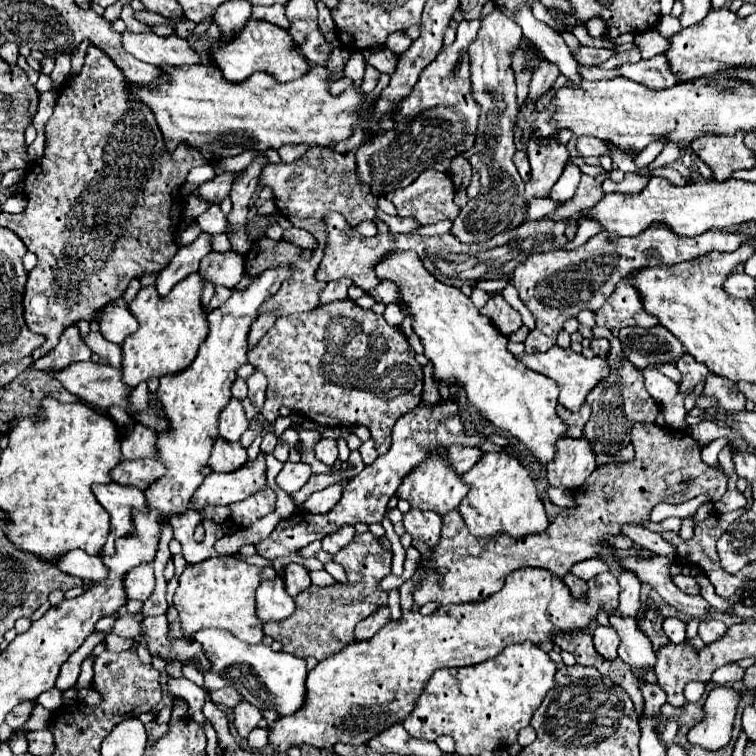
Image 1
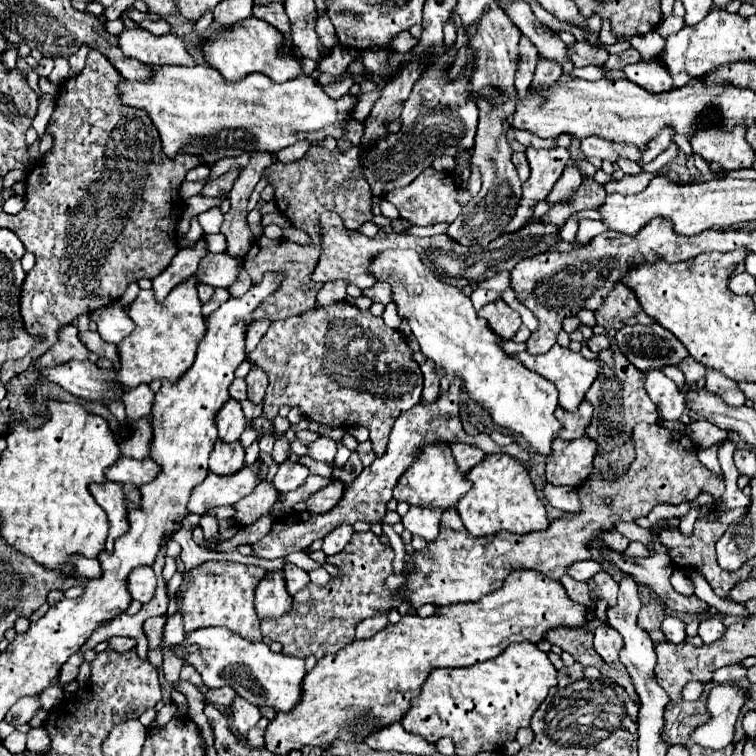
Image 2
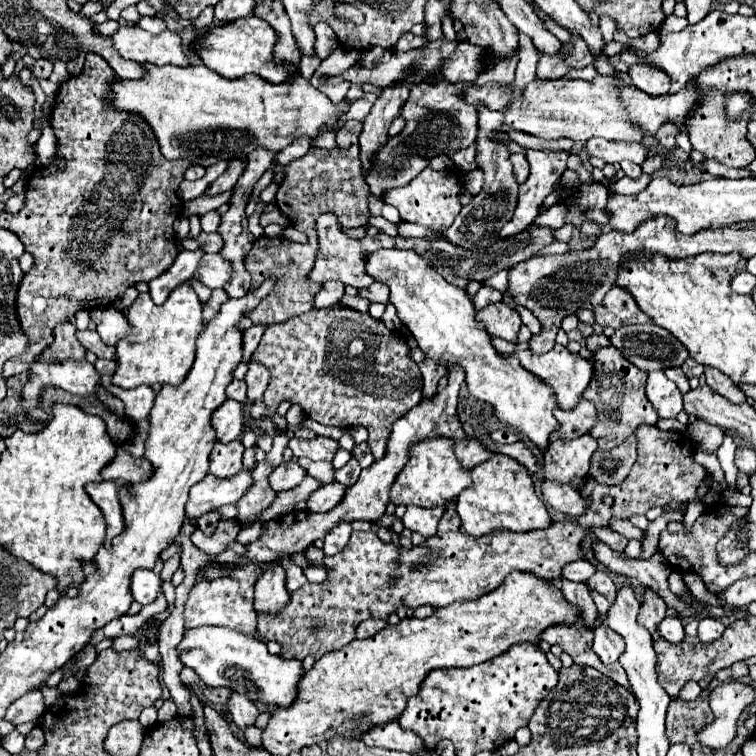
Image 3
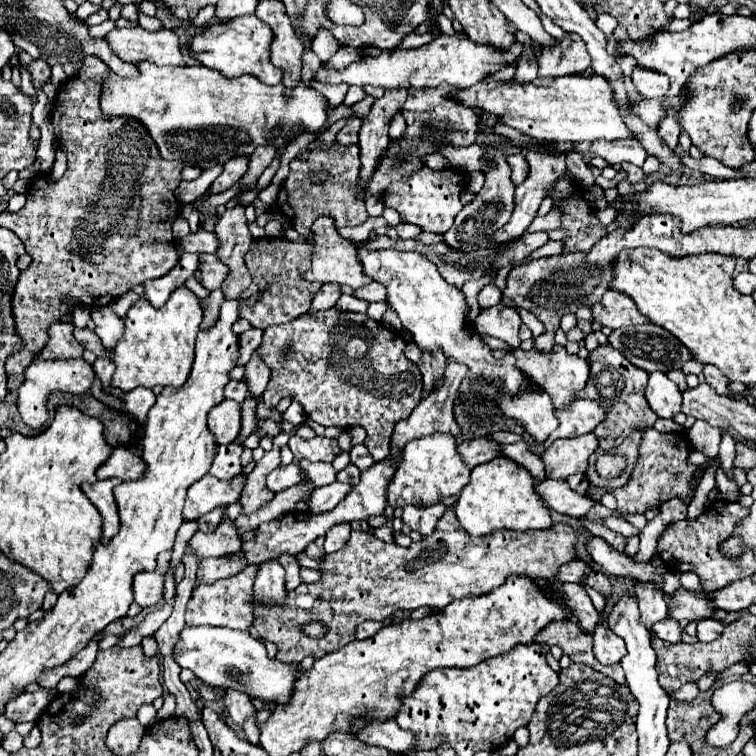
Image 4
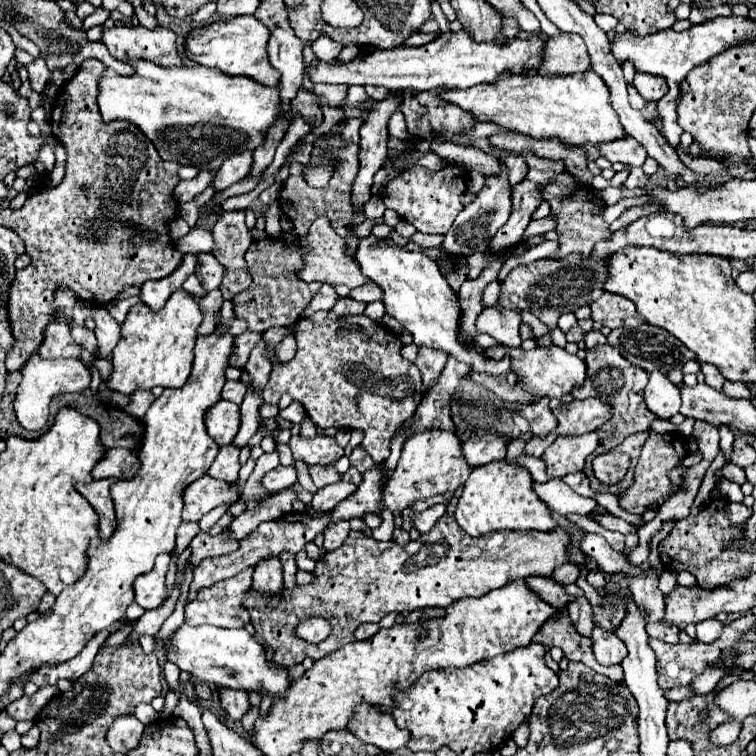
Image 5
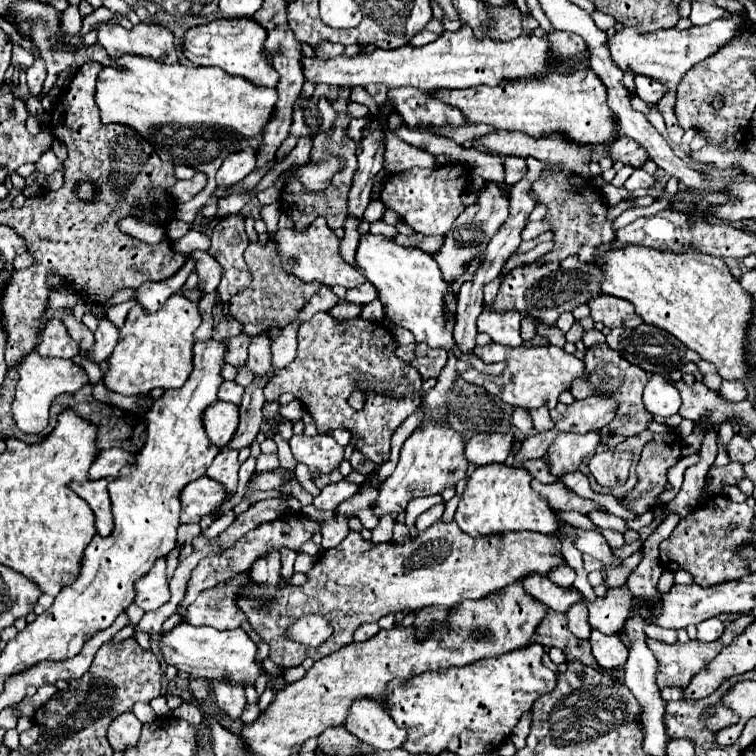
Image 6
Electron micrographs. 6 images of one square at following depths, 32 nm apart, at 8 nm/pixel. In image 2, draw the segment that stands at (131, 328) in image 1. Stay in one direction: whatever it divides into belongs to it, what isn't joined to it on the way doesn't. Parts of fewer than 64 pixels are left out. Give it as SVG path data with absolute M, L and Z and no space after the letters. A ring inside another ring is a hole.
M118 300L100 308L98 312L92 312L90 320L98 324L100 336L112 344L120 344L120 340L124 340L136 328L134 320L126 312L126 306L122 306L122 302Z

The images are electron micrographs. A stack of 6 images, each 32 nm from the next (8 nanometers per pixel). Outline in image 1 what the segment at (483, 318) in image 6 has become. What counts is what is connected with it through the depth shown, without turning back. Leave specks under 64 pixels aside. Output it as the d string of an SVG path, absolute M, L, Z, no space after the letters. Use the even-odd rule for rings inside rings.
M496 292L480 312L486 314L506 336L510 336L514 330L518 330L522 326L520 314L504 300L504 296L500 292Z

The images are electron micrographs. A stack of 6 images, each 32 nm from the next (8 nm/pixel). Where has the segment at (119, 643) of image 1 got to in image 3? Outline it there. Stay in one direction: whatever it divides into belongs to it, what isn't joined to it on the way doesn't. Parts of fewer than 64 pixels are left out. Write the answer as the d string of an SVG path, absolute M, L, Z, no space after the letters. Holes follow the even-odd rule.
M120 636L112 644L112 648L116 648L116 650L130 650L130 648L136 648L136 646L138 646L136 636Z

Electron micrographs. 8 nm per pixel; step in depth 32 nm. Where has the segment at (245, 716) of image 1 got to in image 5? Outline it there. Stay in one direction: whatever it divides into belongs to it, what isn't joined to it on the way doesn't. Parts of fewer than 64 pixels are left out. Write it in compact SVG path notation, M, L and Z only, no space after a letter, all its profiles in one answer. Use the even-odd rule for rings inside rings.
M220 688L220 704L230 714L234 722L240 722L242 716L250 710L248 694L244 690L232 690L232 688Z

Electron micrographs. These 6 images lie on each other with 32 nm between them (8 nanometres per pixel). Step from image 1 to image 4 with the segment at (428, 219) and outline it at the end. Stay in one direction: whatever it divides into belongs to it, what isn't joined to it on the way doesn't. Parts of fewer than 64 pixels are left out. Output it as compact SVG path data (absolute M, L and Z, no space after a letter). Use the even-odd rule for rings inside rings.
M424 166L410 180L392 184L384 192L382 200L384 200L386 206L390 206L390 208L400 212L402 222L410 222L410 224L422 226L426 232L444 234L452 226L456 214L462 210L460 192L464 190L464 180L466 180L466 176L458 168L446 168L446 170L436 172L436 170L430 170L430 168Z

